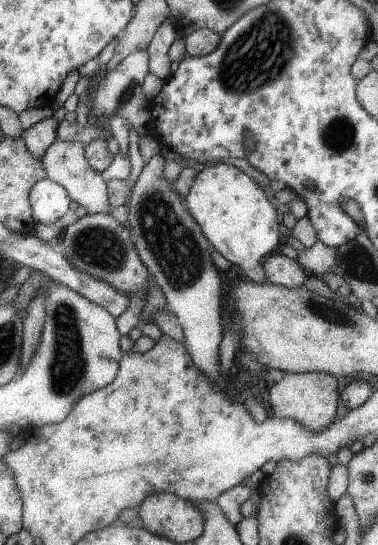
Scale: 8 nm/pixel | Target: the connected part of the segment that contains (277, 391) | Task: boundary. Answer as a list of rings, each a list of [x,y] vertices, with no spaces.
[[[305,372],[286,375],[274,383],[268,391],[269,403],[275,417],[291,418],[304,428],[314,432],[325,429],[336,417],[336,409],[332,405],[337,398],[338,381],[323,372]]]

